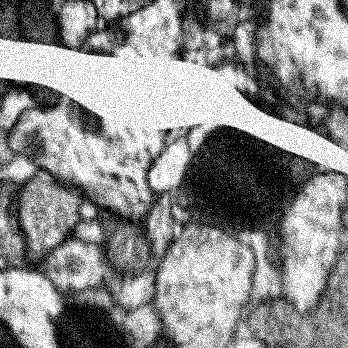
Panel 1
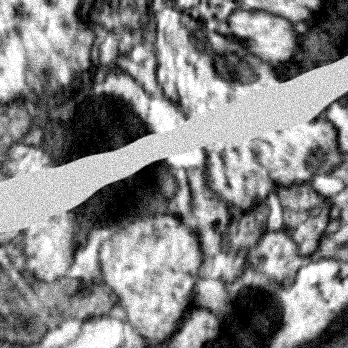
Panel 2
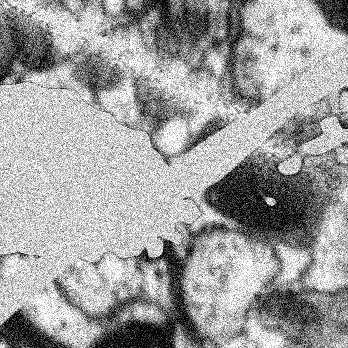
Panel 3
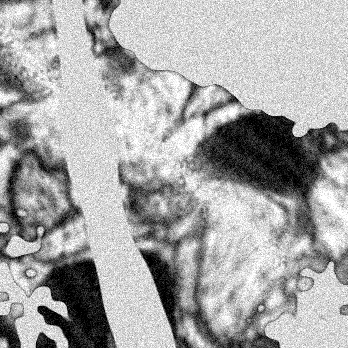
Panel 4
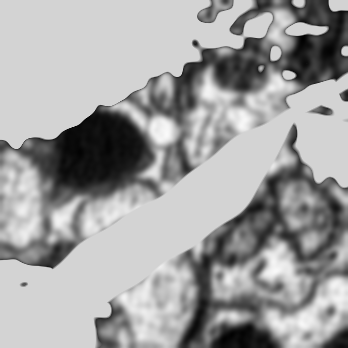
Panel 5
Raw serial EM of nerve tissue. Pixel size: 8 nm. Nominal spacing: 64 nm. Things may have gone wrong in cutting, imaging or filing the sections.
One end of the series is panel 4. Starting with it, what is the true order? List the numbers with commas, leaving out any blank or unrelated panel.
4, 1, 2, 5, 3

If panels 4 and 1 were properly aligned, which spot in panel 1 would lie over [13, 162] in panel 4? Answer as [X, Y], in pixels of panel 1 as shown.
[23, 174]

